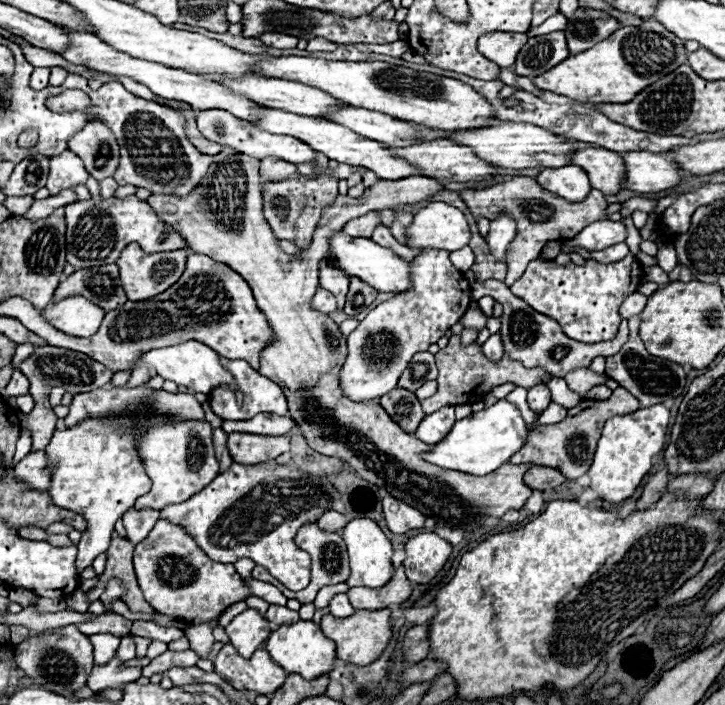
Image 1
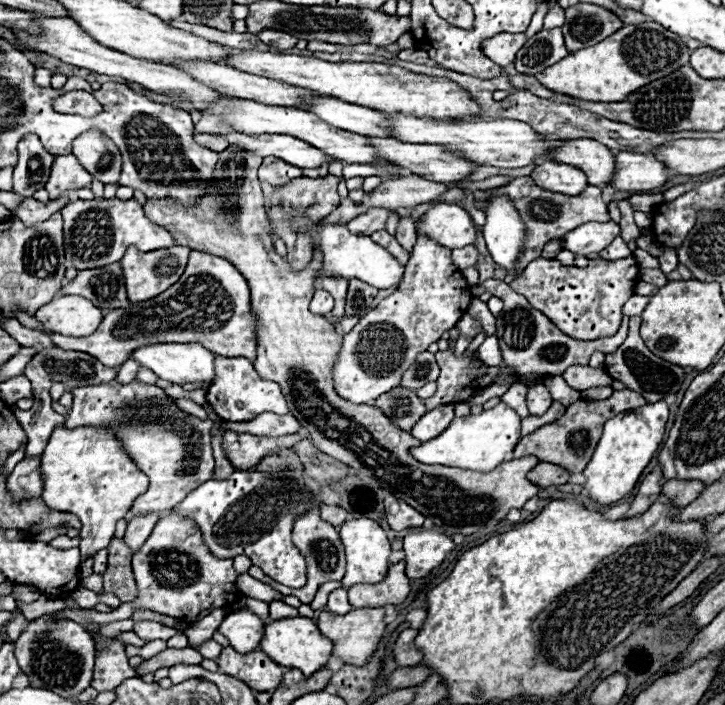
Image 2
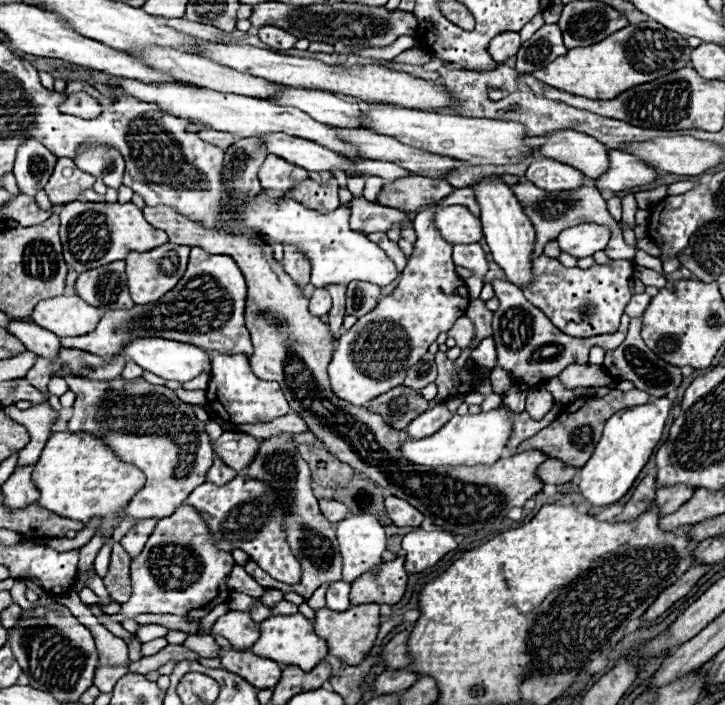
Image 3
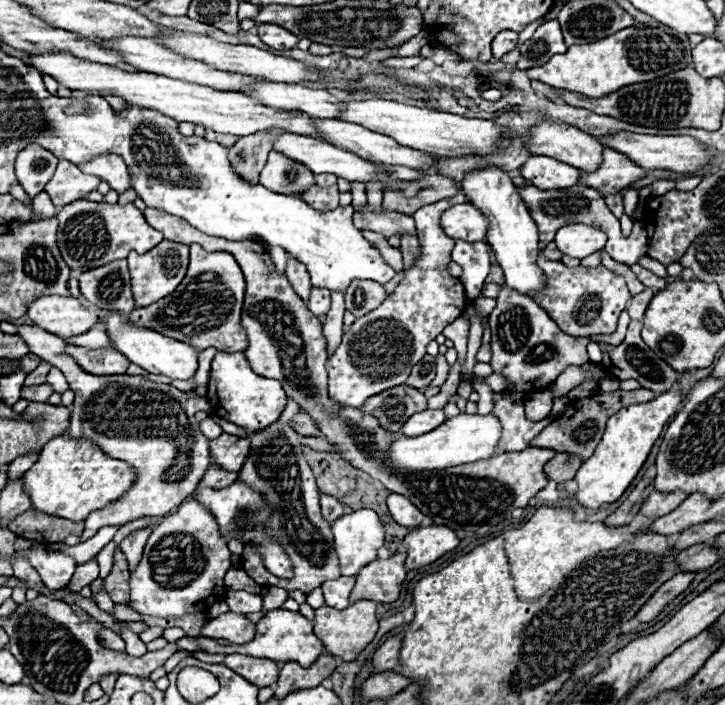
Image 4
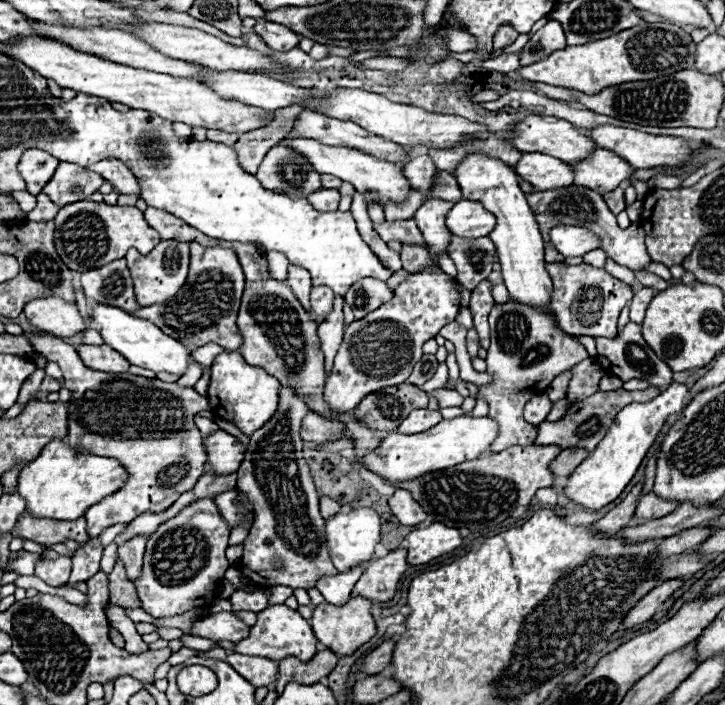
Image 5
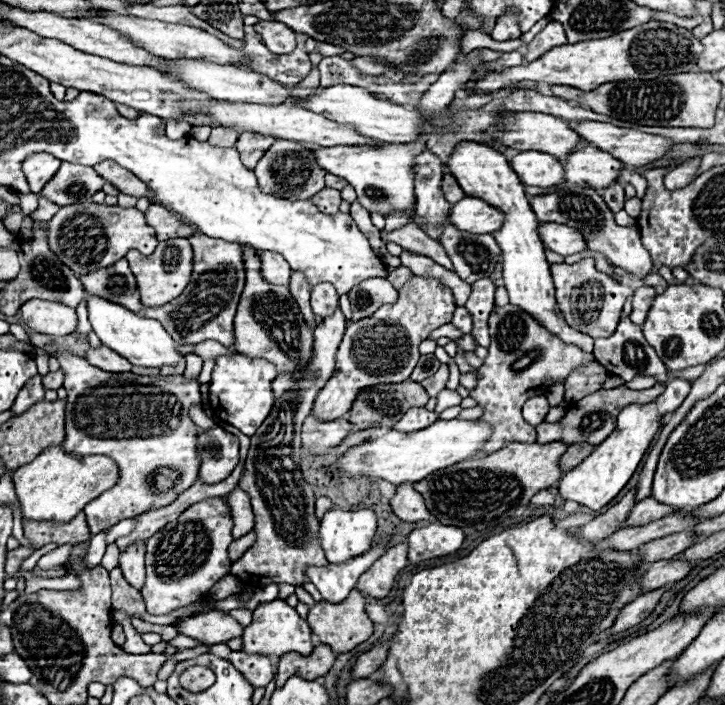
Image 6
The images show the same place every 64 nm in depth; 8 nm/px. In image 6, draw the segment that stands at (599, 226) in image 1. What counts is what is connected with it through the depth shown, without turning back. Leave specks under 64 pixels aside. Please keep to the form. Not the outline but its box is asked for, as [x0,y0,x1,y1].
[538,222,586,256]

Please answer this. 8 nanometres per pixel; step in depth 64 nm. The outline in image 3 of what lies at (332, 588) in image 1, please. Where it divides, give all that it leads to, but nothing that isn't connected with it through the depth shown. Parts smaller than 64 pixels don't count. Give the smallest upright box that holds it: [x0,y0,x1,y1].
[308,582,330,610]

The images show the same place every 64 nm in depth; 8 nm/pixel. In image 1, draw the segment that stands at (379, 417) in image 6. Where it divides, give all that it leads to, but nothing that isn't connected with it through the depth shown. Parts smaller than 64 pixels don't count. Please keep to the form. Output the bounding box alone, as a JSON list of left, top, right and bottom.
[378,388,424,434]

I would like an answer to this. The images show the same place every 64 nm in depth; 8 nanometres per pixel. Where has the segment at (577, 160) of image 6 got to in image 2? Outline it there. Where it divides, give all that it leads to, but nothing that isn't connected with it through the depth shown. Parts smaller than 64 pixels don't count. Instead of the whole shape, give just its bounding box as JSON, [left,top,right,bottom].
[610,150,670,192]

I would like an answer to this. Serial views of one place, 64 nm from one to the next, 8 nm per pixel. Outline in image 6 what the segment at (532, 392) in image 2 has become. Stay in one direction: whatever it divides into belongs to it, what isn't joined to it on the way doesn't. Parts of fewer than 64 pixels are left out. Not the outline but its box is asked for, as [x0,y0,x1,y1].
[522,396,550,426]

